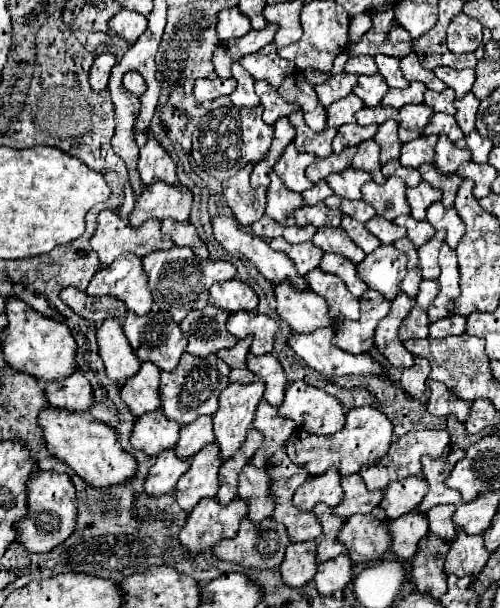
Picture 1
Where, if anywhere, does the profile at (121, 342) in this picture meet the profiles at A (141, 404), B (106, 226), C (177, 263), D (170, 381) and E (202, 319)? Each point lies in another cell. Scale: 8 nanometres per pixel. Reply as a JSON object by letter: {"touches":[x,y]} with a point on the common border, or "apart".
{"A":{"touches":[132,376]},"B":"apart","C":"apart","D":"apart","E":"apart"}

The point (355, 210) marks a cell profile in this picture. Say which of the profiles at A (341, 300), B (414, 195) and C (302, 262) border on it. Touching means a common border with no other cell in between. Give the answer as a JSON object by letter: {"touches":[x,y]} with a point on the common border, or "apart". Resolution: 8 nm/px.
{"A":"apart","B":"apart","C":"apart"}

